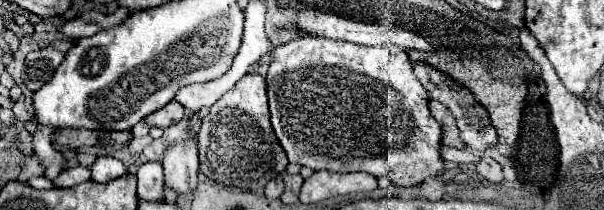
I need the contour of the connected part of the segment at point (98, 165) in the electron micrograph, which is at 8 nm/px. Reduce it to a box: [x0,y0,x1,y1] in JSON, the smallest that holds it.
[91,157,127,183]

